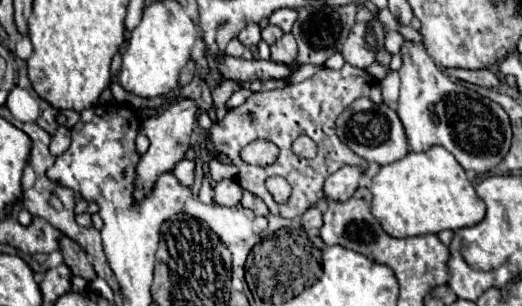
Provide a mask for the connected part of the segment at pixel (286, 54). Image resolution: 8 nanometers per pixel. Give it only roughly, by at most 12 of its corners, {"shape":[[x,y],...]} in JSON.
{"shape":[[284,34],[270,46],[272,60],[292,64],[296,40]]}

